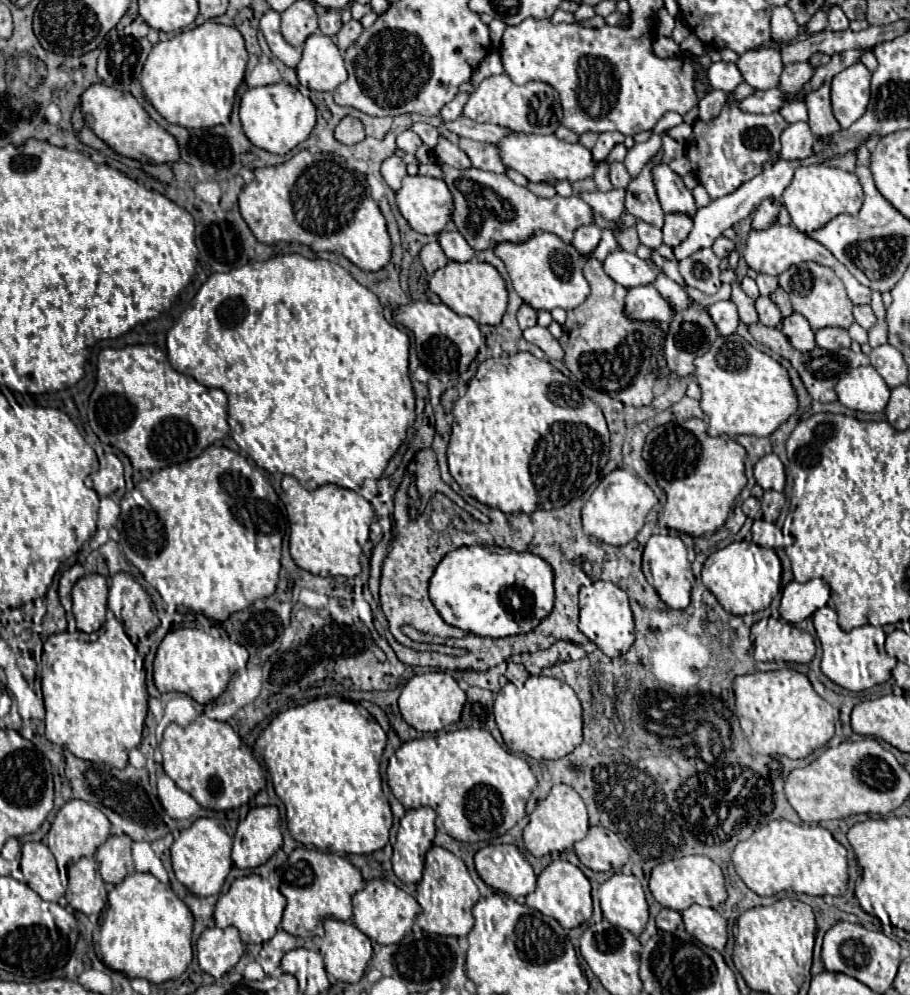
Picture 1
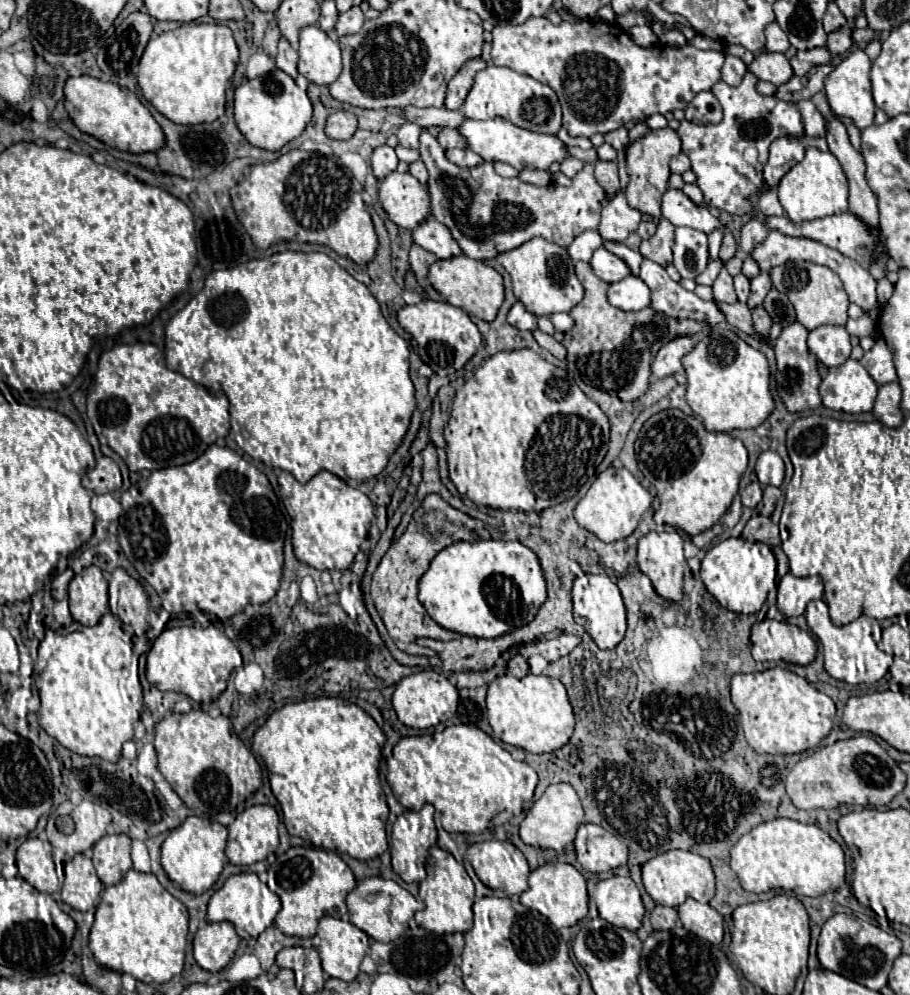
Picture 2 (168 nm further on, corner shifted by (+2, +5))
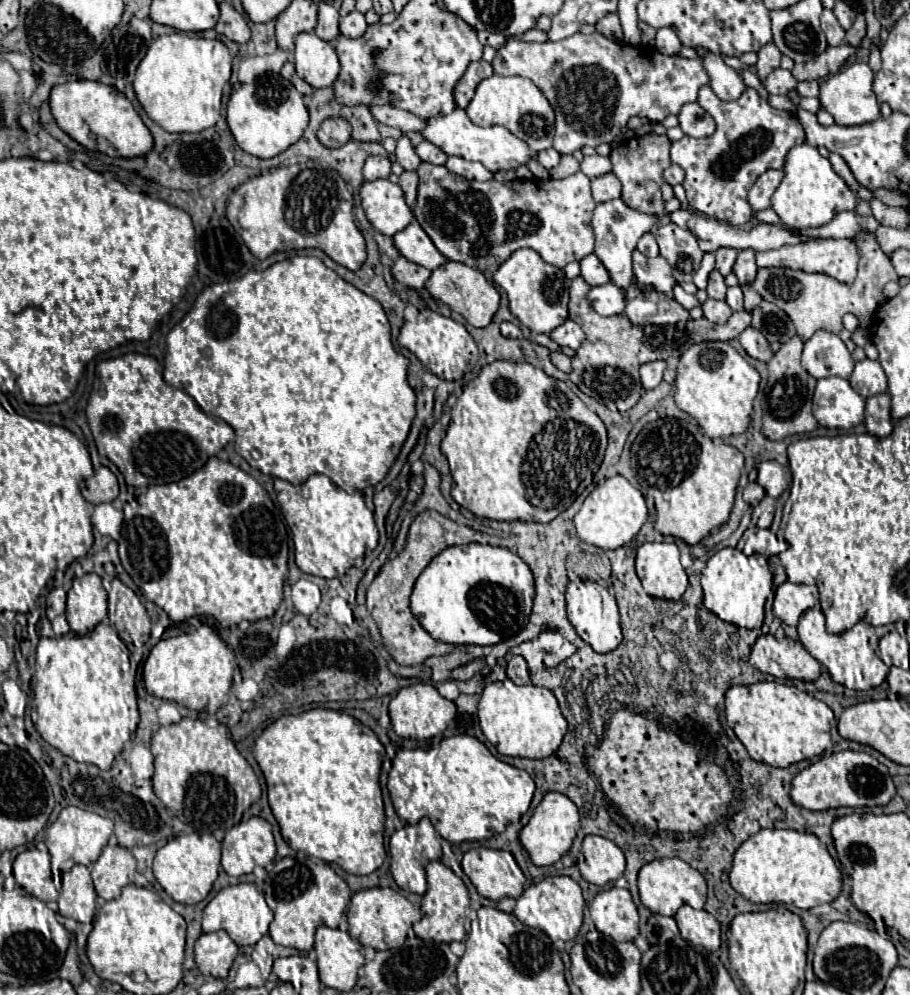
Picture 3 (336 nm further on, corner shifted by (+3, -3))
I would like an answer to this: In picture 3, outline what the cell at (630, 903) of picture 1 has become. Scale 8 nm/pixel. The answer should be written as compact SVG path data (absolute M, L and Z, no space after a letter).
M610 888L596 894L590 904L590 916L596 930L618 940L634 940L638 936L638 910L626 888Z

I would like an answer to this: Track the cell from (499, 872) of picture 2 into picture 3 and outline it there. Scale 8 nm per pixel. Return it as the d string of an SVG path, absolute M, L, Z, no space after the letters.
M474 848L462 858L462 870L476 886L478 894L494 902L512 896L518 898L524 890L524 874L514 856L506 850Z

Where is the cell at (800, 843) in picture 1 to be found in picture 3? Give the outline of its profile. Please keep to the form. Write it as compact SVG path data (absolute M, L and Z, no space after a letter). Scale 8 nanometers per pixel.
M760 830L736 850L730 884L754 904L778 902L810 910L838 898L842 874L826 846L814 834L796 830Z

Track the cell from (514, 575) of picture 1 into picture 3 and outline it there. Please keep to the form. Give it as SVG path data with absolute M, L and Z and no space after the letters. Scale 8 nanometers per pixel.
M490 544L450 546L418 576L410 610L420 626L438 642L492 646L516 636L532 612L534 578L520 556Z

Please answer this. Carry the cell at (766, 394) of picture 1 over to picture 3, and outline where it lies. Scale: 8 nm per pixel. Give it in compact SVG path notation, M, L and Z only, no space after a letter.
M702 342L690 346L678 362L674 382L674 402L690 414L706 436L726 438L748 428L752 402L758 394L760 374L728 342Z

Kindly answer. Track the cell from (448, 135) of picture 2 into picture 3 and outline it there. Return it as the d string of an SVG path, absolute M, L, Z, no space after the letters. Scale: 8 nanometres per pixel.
M420 142L418 146L416 146L416 150L418 150L418 156L422 158L422 162L430 162L430 164L444 164L446 162L446 154L438 148L438 146L434 146L434 144L430 144L430 142Z

